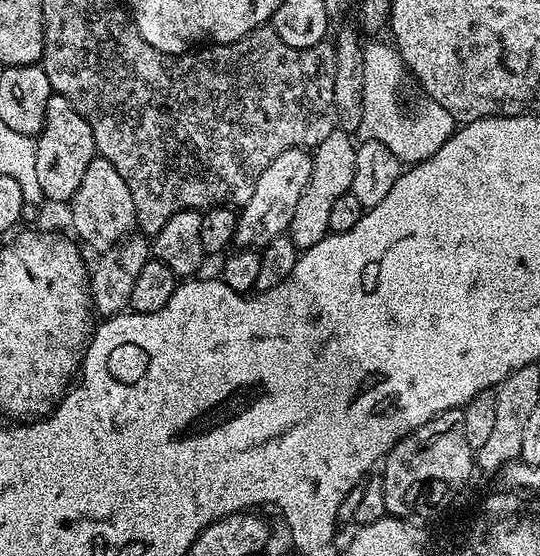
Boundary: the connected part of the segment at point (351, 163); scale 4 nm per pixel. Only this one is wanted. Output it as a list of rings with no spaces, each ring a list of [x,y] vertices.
[[[335,128],[331,131],[331,135],[327,135],[327,139],[323,139],[323,143],[315,146],[311,179],[303,195],[299,195],[295,215],[287,230],[287,235],[297,244],[298,250],[304,251],[315,247],[315,243],[329,236],[331,206],[335,203],[335,199],[339,199],[339,195],[350,192],[355,177],[357,145],[353,140],[350,134]]]

